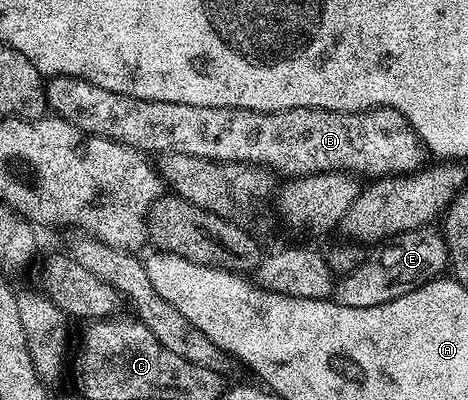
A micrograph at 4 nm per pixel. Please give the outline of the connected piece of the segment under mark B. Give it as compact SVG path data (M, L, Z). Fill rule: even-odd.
M51 76L45 81L46 107L53 115L58 116L64 122L76 126L81 132L87 132L90 136L103 136L109 140L115 140L121 144L127 144L133 148L139 148L147 154L169 154L179 152L205 160L235 160L241 164L261 164L283 177L311 176L313 172L349 172L359 174L361 177L377 178L383 176L396 176L402 173L415 172L423 167L424 149L421 140L410 128L410 123L391 108L371 108L368 112L337 112L336 110L320 110L319 108L293 108L292 110L280 110L279 112L257 112L256 110L244 110L243 108L213 108L212 106L188 106L176 102L160 102L159 100L145 100L128 94L120 94L112 90L104 90L104 86L96 86L87 80L78 80L75 76Z

